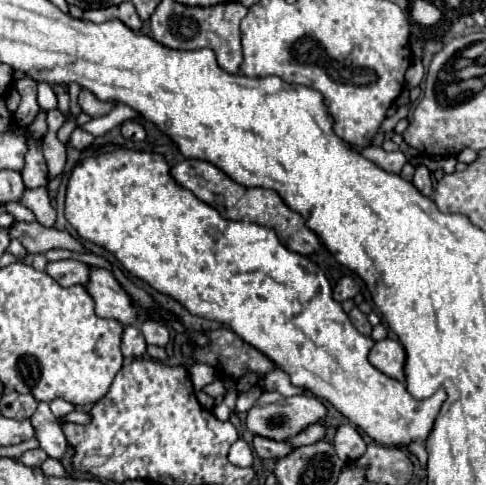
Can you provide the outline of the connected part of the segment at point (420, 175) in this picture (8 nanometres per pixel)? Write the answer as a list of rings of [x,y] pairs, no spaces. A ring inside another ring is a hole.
[[[417,166],[417,172],[413,176],[413,184],[417,186],[417,190],[425,196],[431,196],[433,192],[433,184],[431,184],[431,172],[427,166]]]

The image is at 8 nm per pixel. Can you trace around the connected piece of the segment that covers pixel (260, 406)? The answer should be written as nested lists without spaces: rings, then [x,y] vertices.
[[[263,392],[259,400],[253,404],[253,408],[247,412],[247,428],[251,434],[259,434],[259,436],[273,438],[273,440],[287,440],[289,436],[295,436],[305,426],[321,420],[325,414],[327,410],[321,404],[321,400],[311,394],[285,398],[279,392]]]

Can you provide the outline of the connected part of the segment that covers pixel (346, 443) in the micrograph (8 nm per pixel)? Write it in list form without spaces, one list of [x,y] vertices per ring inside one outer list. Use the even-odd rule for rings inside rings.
[[[343,424],[335,430],[335,436],[333,436],[333,446],[337,450],[337,456],[343,460],[343,462],[353,462],[357,460],[359,456],[363,456],[367,444],[365,440],[361,438],[361,434],[357,432],[355,426],[351,424]]]

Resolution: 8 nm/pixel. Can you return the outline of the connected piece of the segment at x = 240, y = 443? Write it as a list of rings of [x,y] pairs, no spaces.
[[[237,440],[231,450],[229,450],[229,460],[235,464],[235,466],[251,466],[253,462],[253,454],[251,454],[251,448],[245,440]]]

